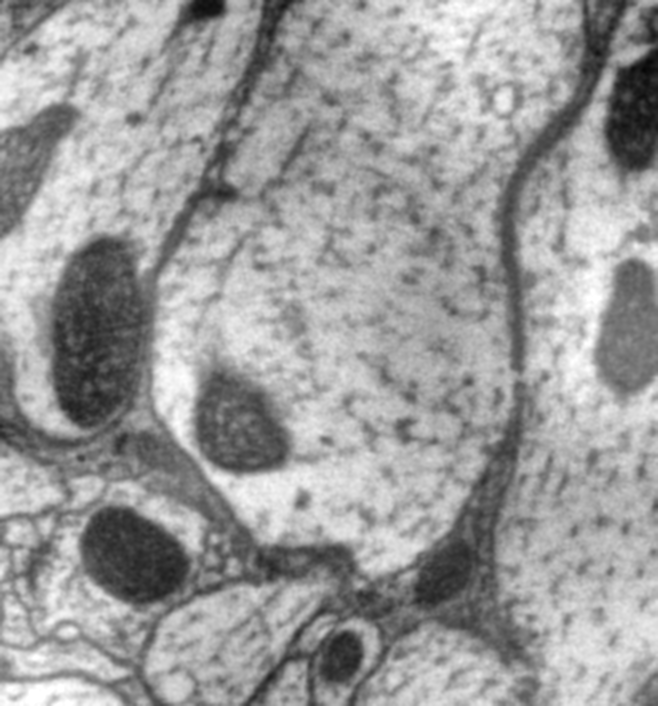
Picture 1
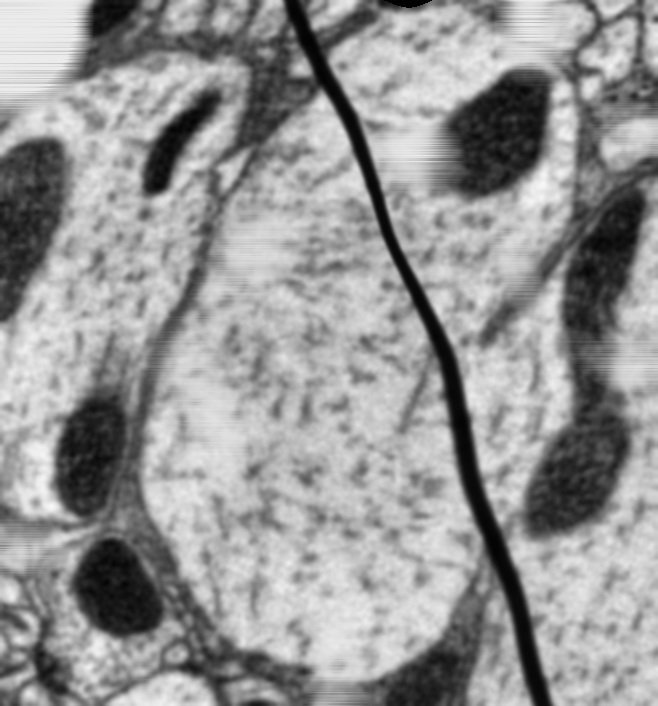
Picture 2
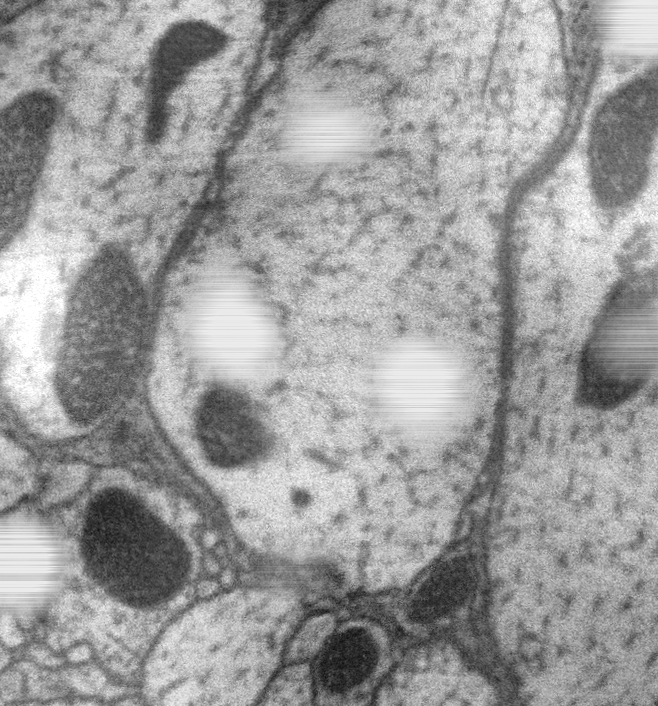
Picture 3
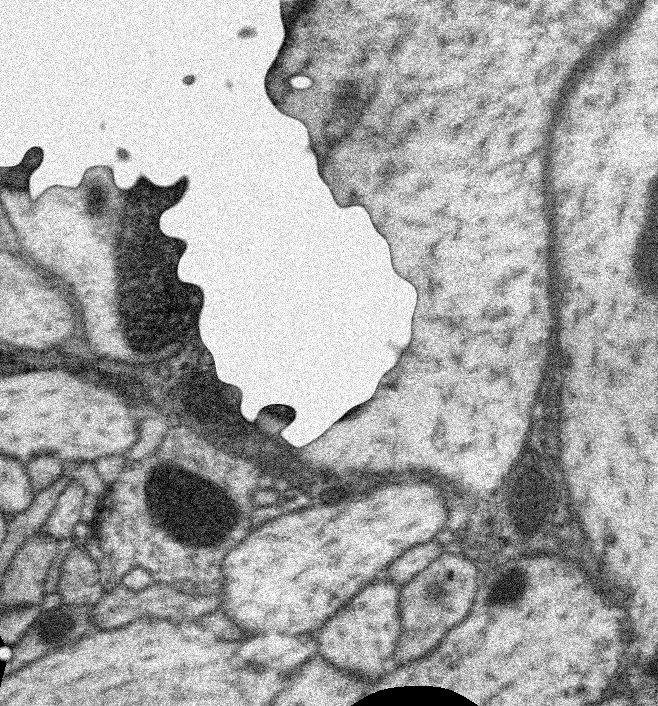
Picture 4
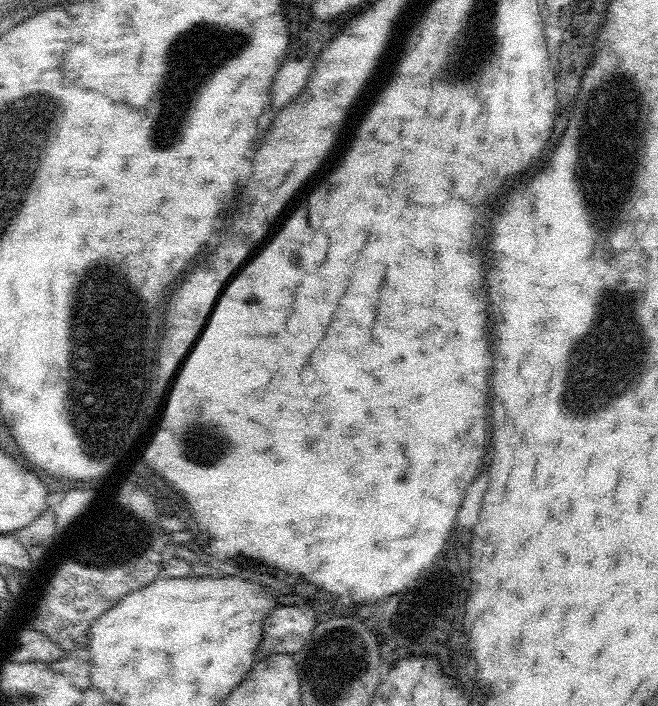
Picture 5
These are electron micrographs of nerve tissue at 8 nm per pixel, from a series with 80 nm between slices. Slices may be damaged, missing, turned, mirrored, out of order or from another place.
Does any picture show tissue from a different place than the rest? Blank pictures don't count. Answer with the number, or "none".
none

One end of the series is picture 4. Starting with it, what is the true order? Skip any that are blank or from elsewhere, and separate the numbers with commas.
4, 1, 3, 5, 2

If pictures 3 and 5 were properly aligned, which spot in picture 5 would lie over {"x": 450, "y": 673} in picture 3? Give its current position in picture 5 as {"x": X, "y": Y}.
{"x": 438, "y": 677}

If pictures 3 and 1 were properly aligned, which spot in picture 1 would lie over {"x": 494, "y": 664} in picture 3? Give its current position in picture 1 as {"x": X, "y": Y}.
{"x": 485, "y": 653}

